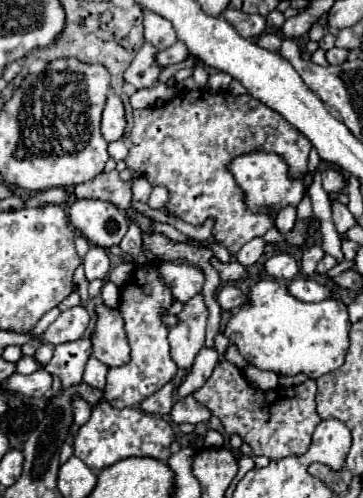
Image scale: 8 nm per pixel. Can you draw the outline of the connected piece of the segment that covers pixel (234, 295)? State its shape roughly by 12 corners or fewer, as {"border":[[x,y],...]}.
{"border":[[232,284],[220,286],[216,300],[222,310],[248,304],[248,296]]}

